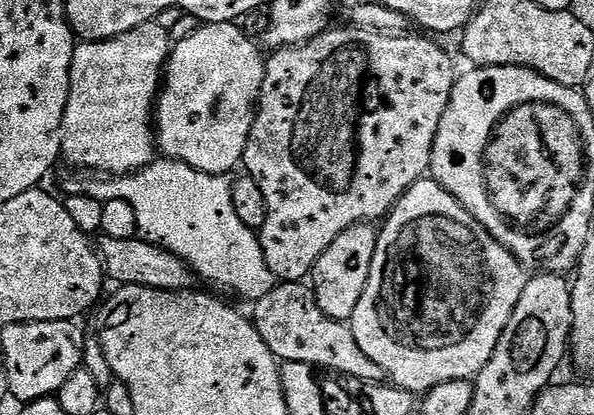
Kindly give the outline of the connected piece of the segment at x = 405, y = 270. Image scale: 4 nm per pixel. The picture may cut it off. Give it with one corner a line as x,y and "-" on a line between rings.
422,179
398,199
392,213
384,218
377,235
375,259
371,259
371,275
367,279
367,287
363,291
363,299
359,299
359,307
355,307
355,315
351,319
351,328
355,335
355,343
363,347
367,359
379,363
386,378
399,389
405,389
414,395
424,395
439,383
448,381
467,381
476,378
487,359
491,359
491,351
495,351
495,343
499,343
499,335
503,335
503,327
507,327
507,319
511,319
511,311
515,311
515,303
519,303
519,295
523,295
523,287
527,280
526,270
515,254
507,251
493,238
477,220
469,214
468,208
450,195
439,182

